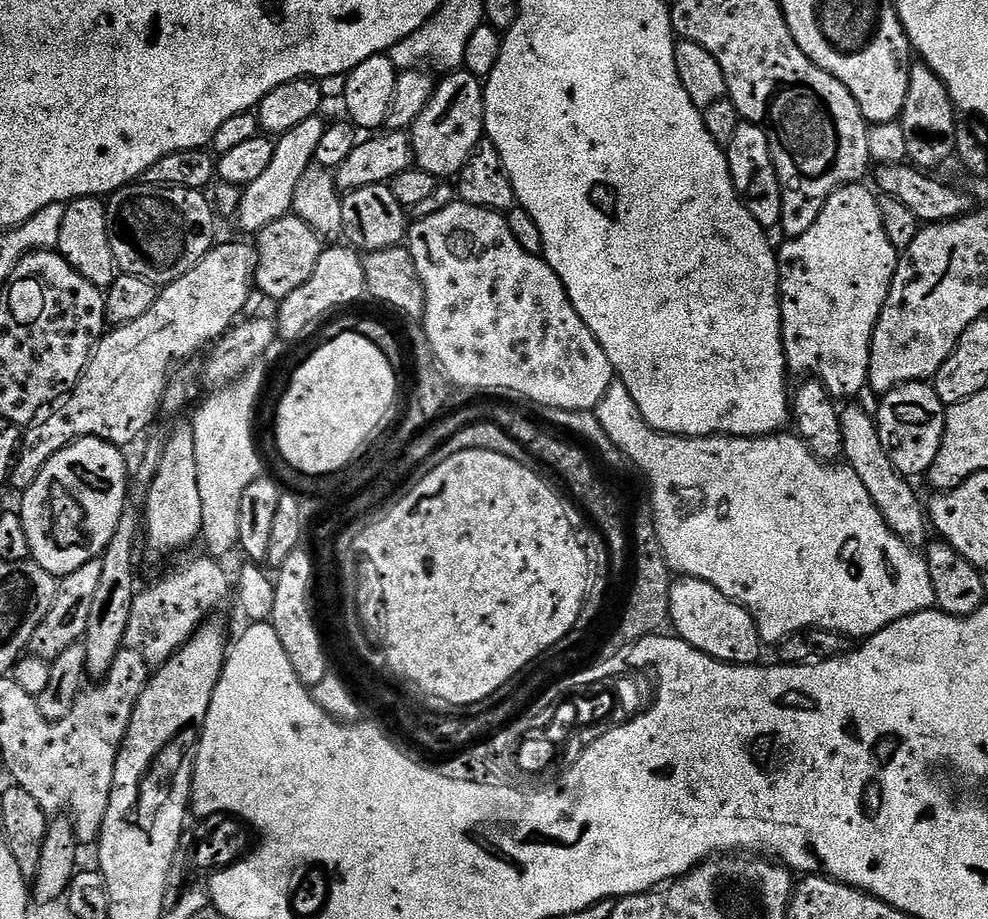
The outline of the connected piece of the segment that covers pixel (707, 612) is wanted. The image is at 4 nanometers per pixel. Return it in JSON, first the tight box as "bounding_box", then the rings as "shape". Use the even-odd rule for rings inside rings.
{"bounding_box":[668,576,762,664],"shape":[[[693,576],[673,579],[668,618],[671,631],[679,639],[694,646],[694,650],[702,650],[702,654],[710,658],[727,664],[755,664],[761,659],[762,641],[754,618],[743,604],[726,598],[726,594],[710,586],[710,582],[702,582]]]}

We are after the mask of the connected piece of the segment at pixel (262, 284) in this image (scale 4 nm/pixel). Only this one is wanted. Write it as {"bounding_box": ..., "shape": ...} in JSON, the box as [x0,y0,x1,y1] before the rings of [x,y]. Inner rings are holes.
{"bounding_box":[254,215,325,302],"shape":[[[286,215],[278,218],[278,222],[270,222],[258,233],[254,240],[256,253],[256,271],[254,273],[254,288],[257,293],[269,296],[273,302],[279,302],[291,294],[314,274],[314,266],[318,266],[318,258],[324,252],[325,241],[302,218]]]}

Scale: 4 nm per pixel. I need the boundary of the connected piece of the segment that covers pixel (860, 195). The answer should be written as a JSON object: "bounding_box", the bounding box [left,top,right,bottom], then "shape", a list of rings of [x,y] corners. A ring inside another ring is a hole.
{"bounding_box":[776,182,897,398],"shape":[[[864,182],[847,184],[834,190],[834,194],[826,198],[822,214],[814,218],[814,226],[810,226],[806,234],[785,239],[785,244],[779,245],[776,258],[780,271],[780,313],[788,371],[793,377],[809,374],[820,379],[833,398],[856,398],[860,391],[868,388],[872,335],[896,273],[897,250],[890,246],[890,238],[886,238],[886,229],[882,227],[877,193],[866,185]]]}

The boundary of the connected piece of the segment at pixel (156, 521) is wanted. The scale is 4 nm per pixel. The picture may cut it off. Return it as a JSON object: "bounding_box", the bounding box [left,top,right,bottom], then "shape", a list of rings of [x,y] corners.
{"bounding_box":[142,426,202,552],"shape":[[[191,426],[176,428],[169,440],[163,441],[164,449],[158,462],[158,470],[148,485],[148,497],[144,502],[142,532],[148,535],[148,544],[156,552],[176,552],[202,533],[202,494],[198,494],[198,457],[194,451],[194,430]]]}

